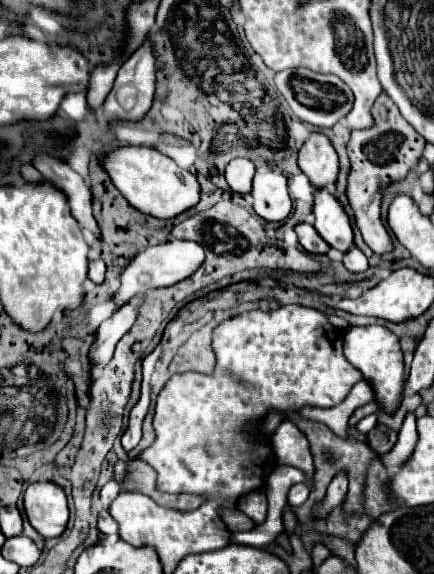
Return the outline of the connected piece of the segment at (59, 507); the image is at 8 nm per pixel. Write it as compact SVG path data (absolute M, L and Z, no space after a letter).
M34 482L24 492L24 510L32 528L44 538L58 538L68 524L68 502L60 486Z

